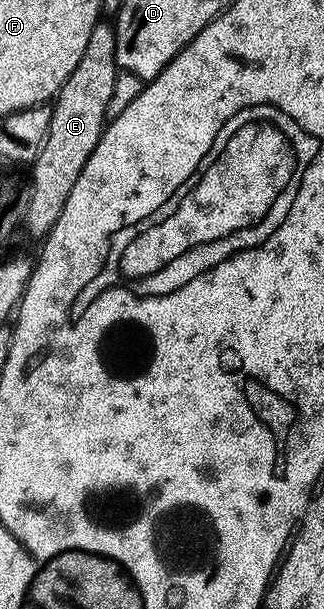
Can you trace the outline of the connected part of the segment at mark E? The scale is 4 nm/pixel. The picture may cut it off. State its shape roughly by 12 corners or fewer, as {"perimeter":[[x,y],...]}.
{"perimeter":[[99,21],[53,99],[28,233],[50,233],[108,121],[119,69]]}

